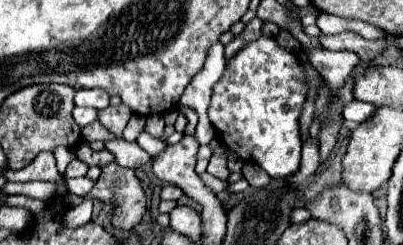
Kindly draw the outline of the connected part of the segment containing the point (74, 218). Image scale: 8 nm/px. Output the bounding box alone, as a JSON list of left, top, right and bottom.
[63,201,93,229]

